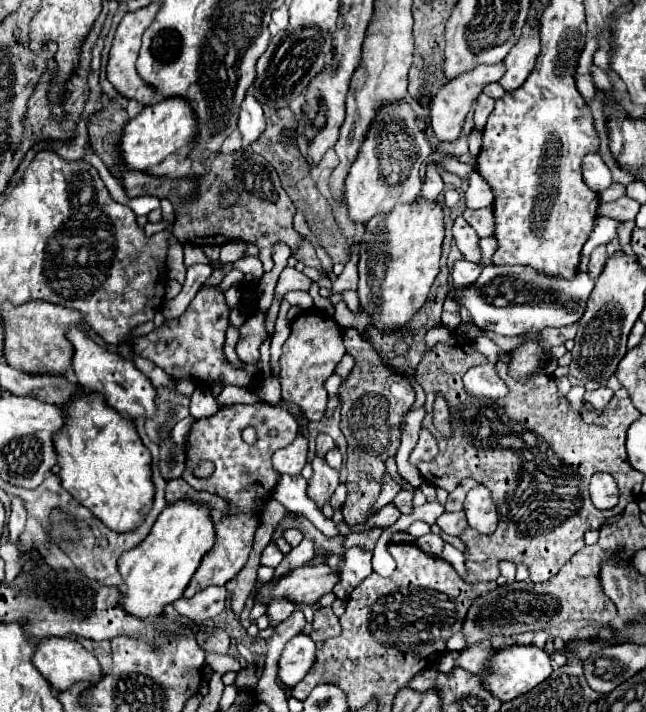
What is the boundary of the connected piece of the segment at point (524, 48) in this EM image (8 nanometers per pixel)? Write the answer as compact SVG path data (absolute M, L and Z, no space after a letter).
M530 27L530 29L526 29L522 33L522 39L518 39L518 43L510 49L508 57L504 59L508 71L500 79L500 83L502 83L502 87L506 91L514 91L514 89L518 89L526 81L526 77L534 69L538 53L540 53L538 29Z

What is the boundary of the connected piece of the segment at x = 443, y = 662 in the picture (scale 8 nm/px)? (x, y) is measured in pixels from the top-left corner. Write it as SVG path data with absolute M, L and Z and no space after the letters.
M450 651L450 653L442 655L442 657L438 659L438 663L436 663L436 667L440 669L440 673L450 673L450 671L454 669L454 665L456 665L456 657L458 657L456 651Z

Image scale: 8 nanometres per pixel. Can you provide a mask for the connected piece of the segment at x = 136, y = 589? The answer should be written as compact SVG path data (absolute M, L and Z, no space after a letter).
M176 501L168 505L158 515L150 535L138 547L120 555L118 571L126 585L120 597L120 607L124 607L126 613L140 619L156 617L162 615L168 603L182 597L204 553L214 545L216 535L208 509L208 505L192 501Z

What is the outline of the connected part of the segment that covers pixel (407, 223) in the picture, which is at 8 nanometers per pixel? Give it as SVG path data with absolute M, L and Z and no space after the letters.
M414 199L412 203L402 203L388 213L376 215L364 225L364 235L358 243L360 249L360 283L358 295L362 311L372 317L372 321L394 331L406 325L412 315L424 305L430 285L434 283L440 267L440 253L444 241L444 211L438 201Z

